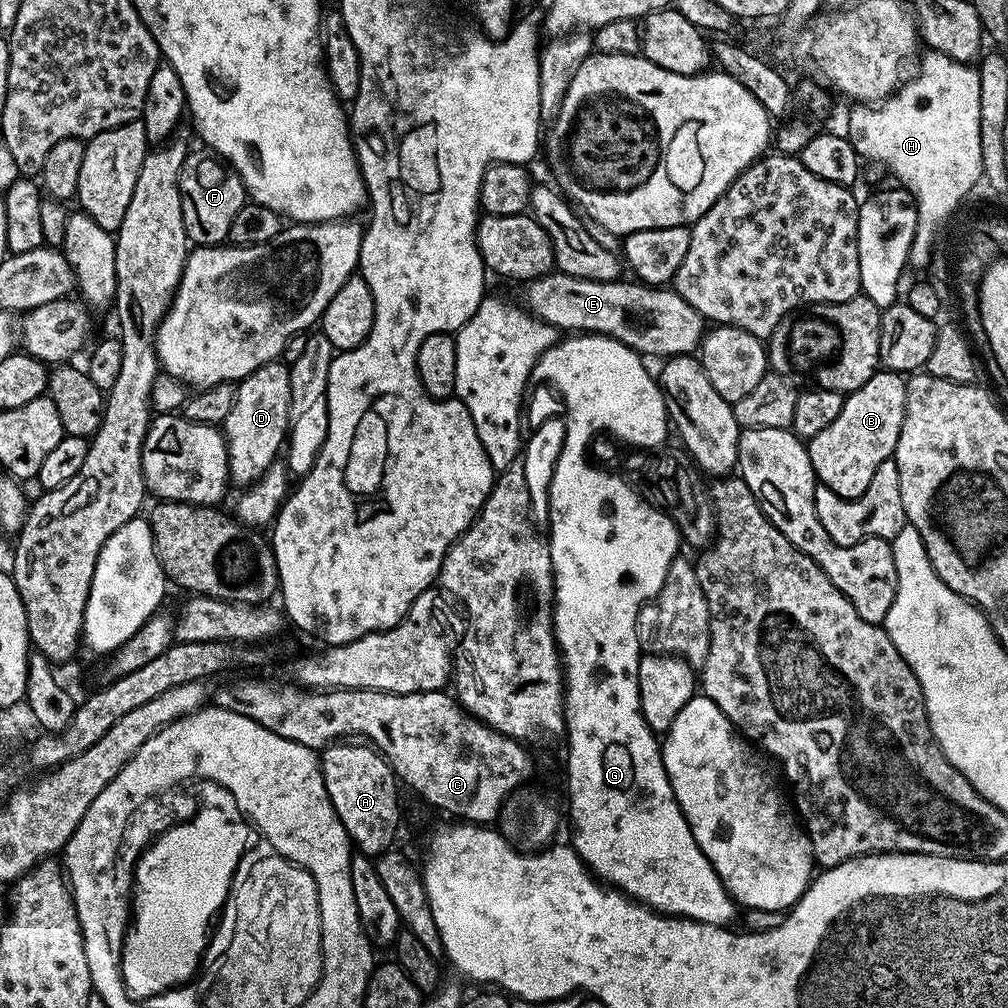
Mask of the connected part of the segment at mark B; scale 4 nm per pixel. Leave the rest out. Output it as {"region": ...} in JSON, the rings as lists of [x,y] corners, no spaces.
{"region":[[[877,370],[862,387],[845,395],[842,414],[806,444],[819,483],[847,500],[864,493],[878,466],[893,459],[906,410],[905,383],[905,377],[899,372]]]}

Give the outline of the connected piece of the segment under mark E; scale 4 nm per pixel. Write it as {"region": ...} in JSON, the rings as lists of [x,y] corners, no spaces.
{"region":[[[553,270],[548,273],[547,276],[539,276],[536,280],[527,281],[523,285],[524,288],[524,302],[523,307],[527,309],[529,313],[535,316],[543,323],[548,323],[550,326],[563,330],[568,334],[595,334],[598,336],[609,336],[614,338],[618,342],[622,342],[626,346],[630,346],[634,351],[640,353],[645,358],[651,358],[651,356],[660,356],[659,358],[667,358],[669,356],[687,356],[695,353],[699,349],[700,341],[703,340],[706,331],[706,321],[703,316],[698,314],[698,310],[694,310],[694,306],[690,306],[688,302],[683,300],[678,293],[668,286],[653,286],[643,282],[631,282],[627,284],[627,279],[621,278],[618,280],[587,280],[586,278],[578,278],[577,276],[571,276],[565,272],[559,270]]]}

